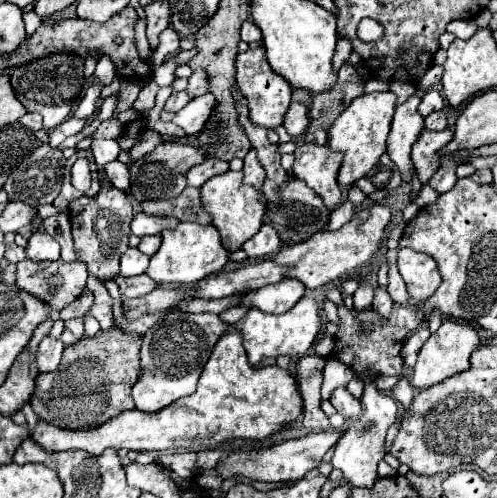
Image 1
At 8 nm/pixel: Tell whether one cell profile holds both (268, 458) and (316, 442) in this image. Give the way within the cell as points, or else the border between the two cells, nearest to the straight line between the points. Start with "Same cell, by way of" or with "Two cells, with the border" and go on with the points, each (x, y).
Same cell, by way of (292, 449)

